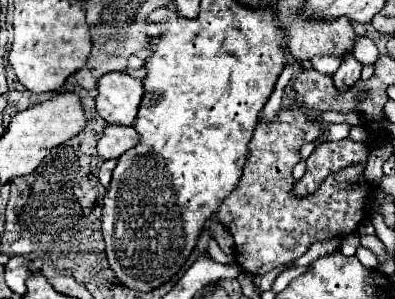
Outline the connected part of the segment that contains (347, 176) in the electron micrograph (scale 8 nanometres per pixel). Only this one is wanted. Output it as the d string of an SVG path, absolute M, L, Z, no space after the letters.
M304 108L280 110L278 120L274 120L270 124L266 124L262 120L258 122L254 136L248 144L248 160L244 166L242 178L240 178L238 186L234 188L234 192L230 192L230 196L218 208L220 224L224 224L234 238L236 264L246 274L264 276L266 272L302 256L314 242L322 242L322 240L328 240L328 238L334 238L340 234L356 232L360 222L368 216L364 212L364 206L366 206L366 196L372 192L372 184L362 178L364 164L350 166L350 168L344 168L336 174L330 174L320 184L320 188L306 198L292 198L292 194L290 194L292 184L294 184L292 168L300 162L300 146L316 140L320 134L322 134L320 124Z

